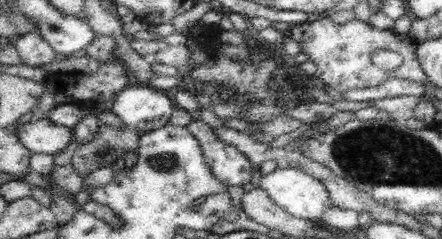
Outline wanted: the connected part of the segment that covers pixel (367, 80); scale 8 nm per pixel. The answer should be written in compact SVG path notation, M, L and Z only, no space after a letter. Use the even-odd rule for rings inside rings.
M326 17L292 26L287 31L287 37L298 41L300 51L308 54L310 61L317 65L314 76L334 90L341 92L352 88L376 87L391 77L407 79L409 83L418 82L426 85L426 76L415 52L419 42L409 34L398 33L394 29L378 29L369 21L354 19L345 24L338 24ZM376 50L400 53L402 65L398 65L392 73L378 69L372 65L370 59L372 52Z

